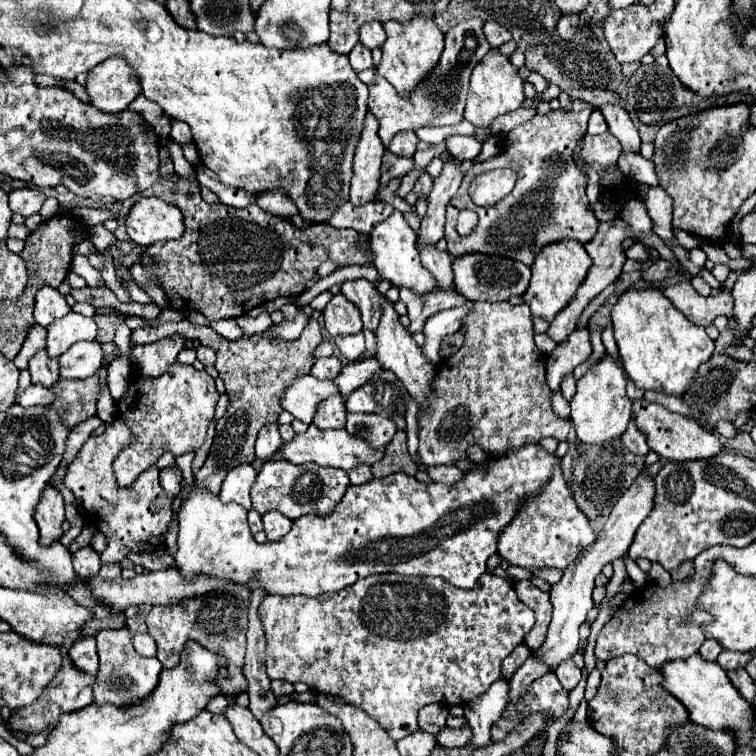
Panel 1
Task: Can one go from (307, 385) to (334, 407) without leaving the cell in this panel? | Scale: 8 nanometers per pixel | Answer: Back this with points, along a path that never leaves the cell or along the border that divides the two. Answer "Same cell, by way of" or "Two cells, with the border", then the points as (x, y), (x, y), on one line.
Two cells, with the border (313, 423), (316, 410), (318, 409), (318, 404), (321, 404), (324, 400), (327, 400), (328, 398), (330, 398), (330, 396), (335, 396), (339, 393)

